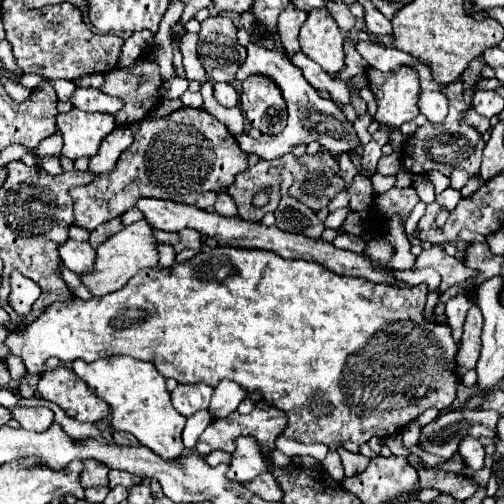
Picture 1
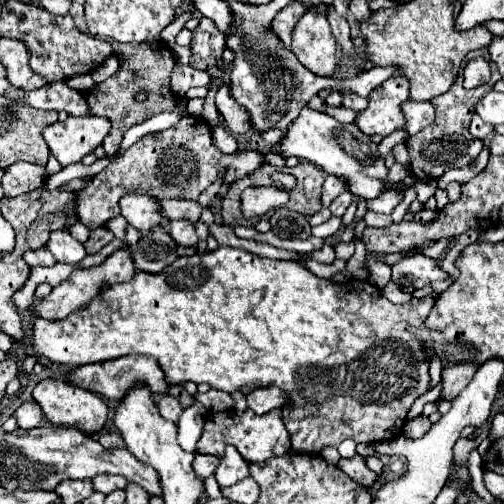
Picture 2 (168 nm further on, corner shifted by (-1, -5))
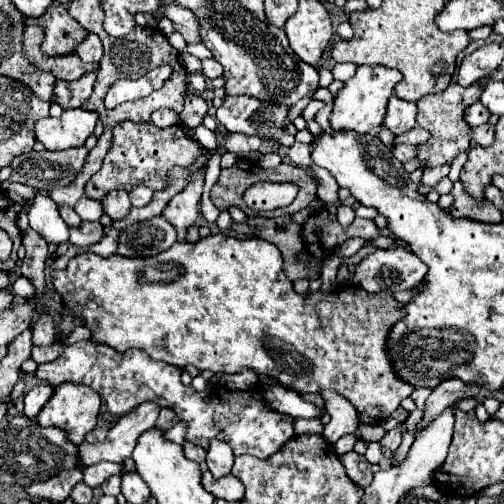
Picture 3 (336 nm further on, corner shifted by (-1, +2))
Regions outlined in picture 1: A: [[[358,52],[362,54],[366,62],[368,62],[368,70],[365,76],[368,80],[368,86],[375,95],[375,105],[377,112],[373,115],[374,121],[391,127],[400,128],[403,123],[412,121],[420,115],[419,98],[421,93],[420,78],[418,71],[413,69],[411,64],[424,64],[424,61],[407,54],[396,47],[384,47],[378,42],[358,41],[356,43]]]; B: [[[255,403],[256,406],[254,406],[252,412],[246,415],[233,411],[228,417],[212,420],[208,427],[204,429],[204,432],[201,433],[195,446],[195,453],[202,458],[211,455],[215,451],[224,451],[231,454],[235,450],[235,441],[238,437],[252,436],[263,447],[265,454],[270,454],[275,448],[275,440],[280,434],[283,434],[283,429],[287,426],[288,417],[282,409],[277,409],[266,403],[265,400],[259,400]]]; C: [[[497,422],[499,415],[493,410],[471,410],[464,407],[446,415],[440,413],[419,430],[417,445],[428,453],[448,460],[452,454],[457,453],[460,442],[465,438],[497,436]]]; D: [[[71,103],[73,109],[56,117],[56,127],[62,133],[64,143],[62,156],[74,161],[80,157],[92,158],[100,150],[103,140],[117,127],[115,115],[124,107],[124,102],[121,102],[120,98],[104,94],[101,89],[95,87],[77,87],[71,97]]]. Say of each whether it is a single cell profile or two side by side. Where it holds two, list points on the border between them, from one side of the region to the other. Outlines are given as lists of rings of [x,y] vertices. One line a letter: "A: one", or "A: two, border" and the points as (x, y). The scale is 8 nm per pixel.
A: two, border (410, 65), (402, 64), (386, 71), (369, 67)
B: one
C: one
D: two, border (74, 108), (78, 107), (92, 112), (108, 112), (114, 115)

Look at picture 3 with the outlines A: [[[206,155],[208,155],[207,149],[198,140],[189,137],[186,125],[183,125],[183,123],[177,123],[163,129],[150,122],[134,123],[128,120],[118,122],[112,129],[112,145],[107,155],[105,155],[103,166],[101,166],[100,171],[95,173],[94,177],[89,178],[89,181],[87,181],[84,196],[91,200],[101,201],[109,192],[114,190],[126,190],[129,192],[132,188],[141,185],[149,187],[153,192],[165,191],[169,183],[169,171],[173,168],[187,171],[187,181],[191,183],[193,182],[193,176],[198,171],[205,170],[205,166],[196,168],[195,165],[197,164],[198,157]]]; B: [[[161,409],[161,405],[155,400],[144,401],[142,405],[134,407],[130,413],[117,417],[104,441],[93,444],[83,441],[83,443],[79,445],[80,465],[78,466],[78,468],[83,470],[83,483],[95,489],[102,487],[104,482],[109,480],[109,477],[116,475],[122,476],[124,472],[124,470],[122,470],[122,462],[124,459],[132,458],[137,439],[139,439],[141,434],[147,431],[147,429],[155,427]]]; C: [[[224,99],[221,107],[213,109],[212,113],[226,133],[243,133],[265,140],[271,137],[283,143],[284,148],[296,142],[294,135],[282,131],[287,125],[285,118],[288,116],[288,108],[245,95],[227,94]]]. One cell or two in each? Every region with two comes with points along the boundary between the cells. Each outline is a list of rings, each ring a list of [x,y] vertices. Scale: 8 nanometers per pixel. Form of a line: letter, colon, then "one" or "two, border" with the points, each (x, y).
A: one
B: two, border (121, 464), (113, 461), (100, 461), (89, 464), (82, 469)
C: one

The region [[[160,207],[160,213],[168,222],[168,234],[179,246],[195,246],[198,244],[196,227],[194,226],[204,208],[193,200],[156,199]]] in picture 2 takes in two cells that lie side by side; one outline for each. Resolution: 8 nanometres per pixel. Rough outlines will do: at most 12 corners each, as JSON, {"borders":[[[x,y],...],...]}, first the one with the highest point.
{"borders":[[[156,199],[167,222],[197,223],[204,208],[193,200]],[[186,219],[168,222],[179,246],[198,244],[196,227]]]}

